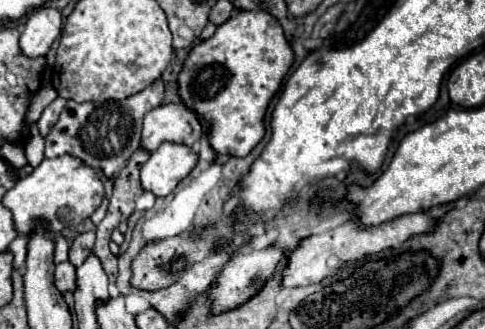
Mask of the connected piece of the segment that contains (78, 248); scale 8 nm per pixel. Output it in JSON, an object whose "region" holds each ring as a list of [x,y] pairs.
{"region":[[[84,232],[84,234],[78,234],[70,246],[70,262],[74,266],[80,266],[84,262],[84,258],[92,252],[92,246],[94,246],[94,232]]]}

